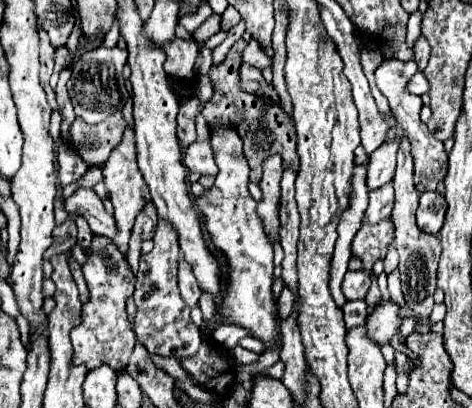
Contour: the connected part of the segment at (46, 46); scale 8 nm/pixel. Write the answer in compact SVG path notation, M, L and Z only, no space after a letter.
M38 24L38 36L40 39L39 42L40 82L45 93L47 93L47 101L49 101L49 105L51 105L51 107L54 110L58 108L58 105L56 101L55 91L53 91L53 89L51 89L51 86L49 85L49 79L54 71L53 56L55 49L50 43L50 39L48 37L47 32L43 30L39 24Z

